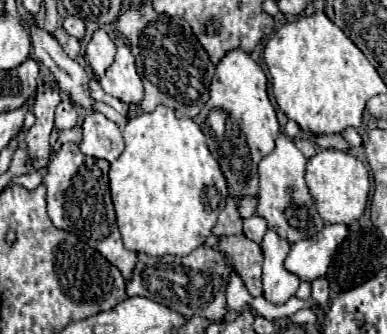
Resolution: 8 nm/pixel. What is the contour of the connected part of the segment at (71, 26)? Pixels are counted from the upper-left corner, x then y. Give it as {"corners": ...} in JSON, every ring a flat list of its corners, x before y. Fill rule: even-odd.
{"corners":[[66,17,62,27,66,29,68,35,74,35,78,41,82,41,82,37,86,33,86,25,84,25,84,21,80,17]]}

